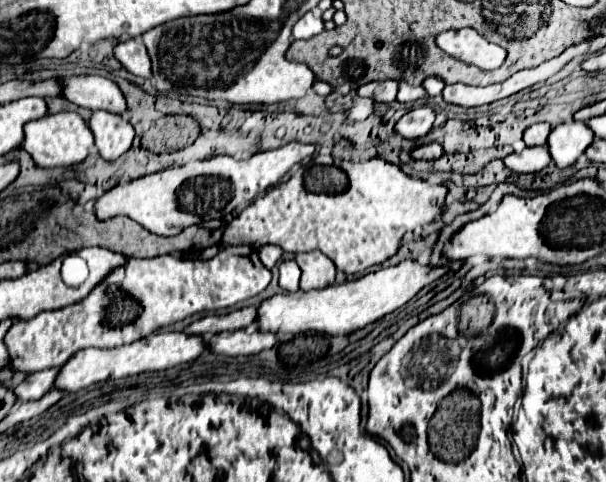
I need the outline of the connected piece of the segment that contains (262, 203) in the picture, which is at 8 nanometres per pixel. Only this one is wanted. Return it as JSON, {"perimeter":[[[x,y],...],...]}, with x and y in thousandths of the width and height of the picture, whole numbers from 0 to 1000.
{"perimeter":[[[609,330],[592,338],[566,334],[566,338],[576,338],[576,342],[563,342],[559,334],[556,346],[573,359],[576,388],[569,396],[553,405],[510,400],[500,388],[500,346],[487,346],[480,359],[480,371],[454,384],[437,409],[421,413],[394,442],[394,450],[388,450],[375,467],[365,504],[414,508],[421,517],[447,504],[447,508],[460,508],[470,525],[500,525],[500,521],[526,517],[553,546],[556,558],[569,566],[596,566],[599,558],[612,550],[625,550],[645,529],[652,529],[655,508],[672,479],[682,479],[685,471],[711,463],[728,442],[728,425],[738,405],[738,392],[731,384],[708,384],[698,371],[678,371],[655,342],[639,338],[632,330]]]}

